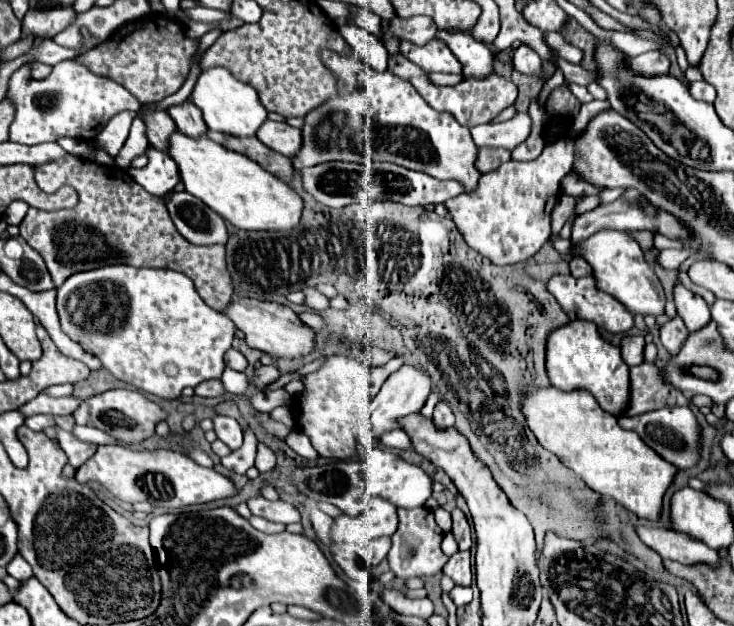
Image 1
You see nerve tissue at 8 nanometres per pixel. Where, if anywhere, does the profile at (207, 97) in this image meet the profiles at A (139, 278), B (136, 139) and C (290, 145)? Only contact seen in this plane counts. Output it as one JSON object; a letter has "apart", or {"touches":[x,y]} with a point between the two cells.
{"A":"apart","B":"apart","C":{"touches":[260,126]}}

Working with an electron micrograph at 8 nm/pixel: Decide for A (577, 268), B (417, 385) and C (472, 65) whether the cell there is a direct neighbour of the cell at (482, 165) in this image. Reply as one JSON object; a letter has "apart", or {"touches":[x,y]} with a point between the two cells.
{"A":"apart","B":"apart","C":"apart"}

